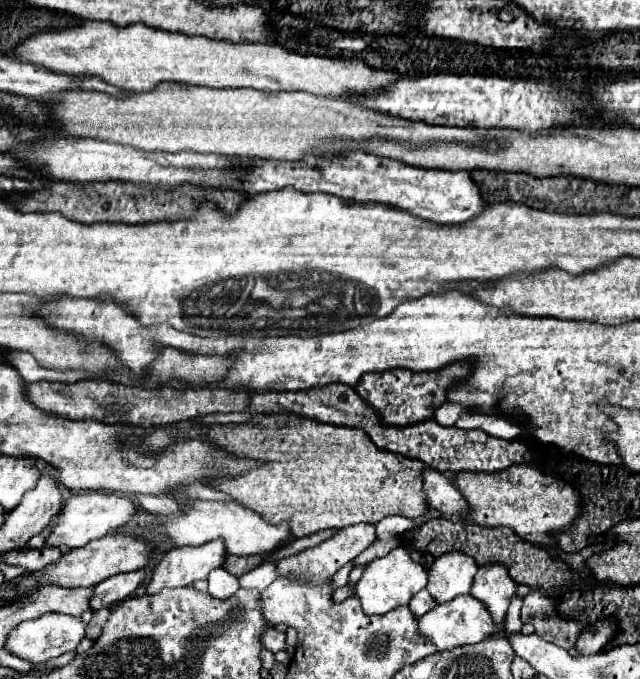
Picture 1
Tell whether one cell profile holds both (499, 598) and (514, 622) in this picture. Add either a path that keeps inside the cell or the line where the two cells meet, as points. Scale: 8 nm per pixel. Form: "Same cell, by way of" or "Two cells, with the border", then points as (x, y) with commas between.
Two cells, with the border (502, 626), (505, 623), (511, 598), (513, 597), (513, 594), (516, 593)

